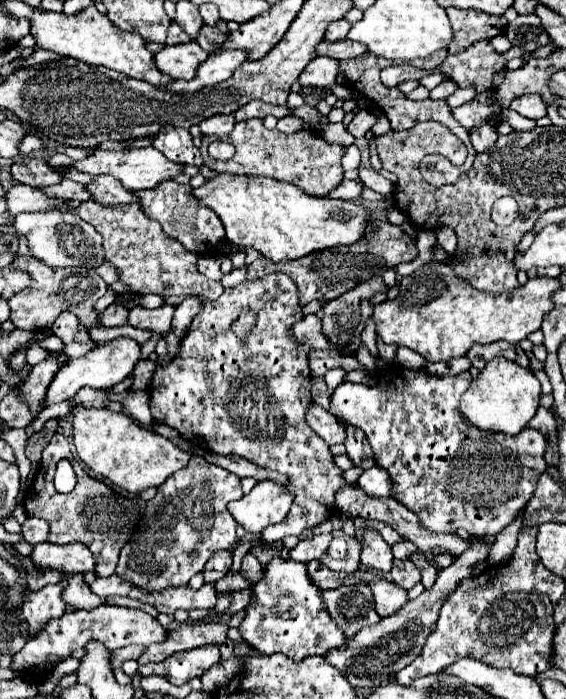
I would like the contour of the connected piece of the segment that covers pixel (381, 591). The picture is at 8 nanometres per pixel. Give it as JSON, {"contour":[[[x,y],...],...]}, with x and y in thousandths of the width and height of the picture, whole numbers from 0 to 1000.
{"contour":[[[629,815],[629,830],[647,833],[657,841],[661,861],[664,861],[664,876],[671,881],[693,881],[714,864],[721,864],[721,844],[707,841],[703,835],[693,835],[678,824],[657,824],[657,818]]]}

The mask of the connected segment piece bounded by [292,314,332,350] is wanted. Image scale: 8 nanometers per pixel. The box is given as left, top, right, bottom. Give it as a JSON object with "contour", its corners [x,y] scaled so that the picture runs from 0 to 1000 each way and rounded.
{"contour":[[[555,449],[516,464],[516,478],[523,481],[523,486],[537,486],[541,492],[548,492],[558,501],[583,501],[587,498],[587,489],[569,478],[565,455]]]}

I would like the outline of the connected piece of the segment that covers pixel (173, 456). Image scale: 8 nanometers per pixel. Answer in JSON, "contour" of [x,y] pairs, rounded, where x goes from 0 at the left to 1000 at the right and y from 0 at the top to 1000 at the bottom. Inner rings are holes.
{"contour":[[[138,581],[131,587],[131,641],[141,658],[177,681],[194,684],[201,692],[244,707],[265,695],[283,695],[300,678],[325,670],[336,649],[307,638],[297,627],[258,615],[219,589],[163,587]]]}

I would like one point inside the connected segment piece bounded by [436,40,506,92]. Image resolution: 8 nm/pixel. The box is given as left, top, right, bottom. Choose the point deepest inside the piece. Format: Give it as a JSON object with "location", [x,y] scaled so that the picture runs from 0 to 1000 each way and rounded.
{"location":[841,93]}

